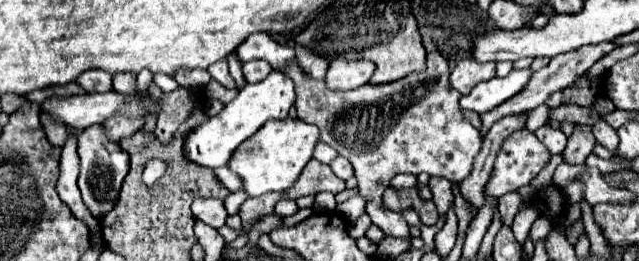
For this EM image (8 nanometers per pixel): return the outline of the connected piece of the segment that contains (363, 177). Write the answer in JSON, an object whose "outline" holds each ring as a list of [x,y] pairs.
{"outline":[[[440,52],[428,54],[428,68],[420,74],[406,76],[402,80],[396,80],[394,84],[382,84],[382,86],[364,84],[360,88],[346,90],[346,92],[328,90],[324,80],[310,82],[310,78],[302,76],[302,70],[298,68],[296,60],[294,60],[294,68],[290,68],[290,72],[286,72],[286,76],[290,76],[296,84],[298,118],[308,124],[318,126],[320,140],[350,160],[354,174],[358,178],[360,196],[364,196],[368,200],[366,214],[388,236],[402,238],[402,240],[410,238],[410,226],[406,224],[402,214],[382,208],[382,192],[390,186],[390,180],[396,174],[408,172],[408,174],[418,176],[420,172],[426,172],[430,176],[448,178],[450,182],[462,182],[470,174],[474,156],[480,152],[482,138],[480,138],[480,132],[470,122],[466,122],[460,114],[460,104],[458,104],[460,94],[454,88],[450,88],[448,62]]]}

